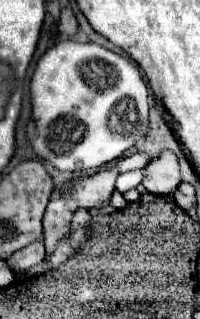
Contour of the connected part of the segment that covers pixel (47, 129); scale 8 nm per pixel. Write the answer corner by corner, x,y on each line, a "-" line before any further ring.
64,40
64,42
58,42
54,44
36,64
36,70
34,70
34,76
30,80
30,94
32,94
32,118
34,118
34,126
28,126
28,138
30,138
30,144
32,148
36,150
36,156
38,158
44,158
48,160
50,164
54,164
58,170
62,172
76,172
76,170
90,170
90,168
104,168
108,162
120,158
126,150
134,148
134,146
140,146
140,142
144,140
146,132
148,132
148,126
150,126
150,120
148,120
148,90
146,90
146,84
138,72
138,68
128,62
124,56
116,54
116,52
110,52
108,48
104,46
98,46
94,42
76,42
76,40

